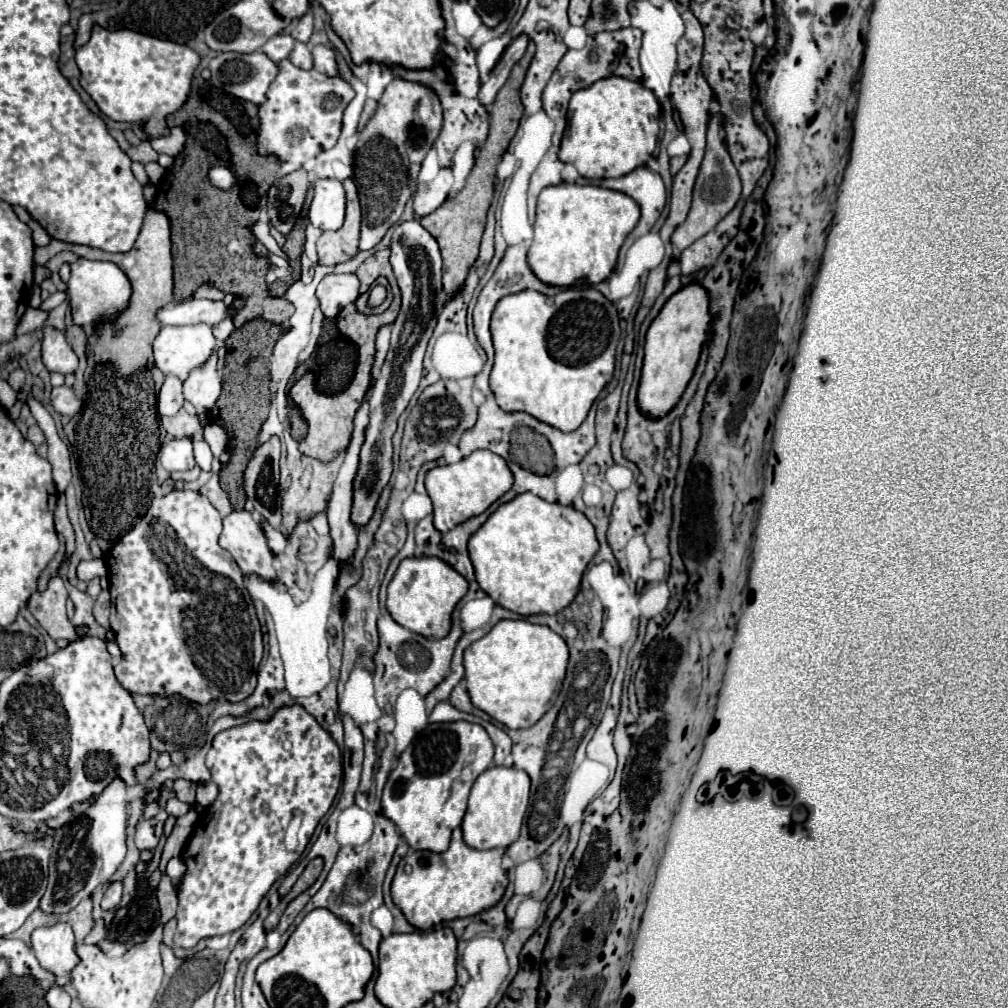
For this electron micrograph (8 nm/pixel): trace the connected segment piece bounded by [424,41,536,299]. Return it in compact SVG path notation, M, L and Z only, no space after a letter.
M528 43L528 49L524 53L524 57L514 65L508 81L504 83L504 87L498 91L494 103L488 107L488 115L490 115L490 135L486 139L486 143L482 145L482 149L476 155L476 163L466 179L466 185L462 187L462 191L456 195L456 199L442 203L442 207L438 207L434 213L424 217L424 229L438 241L440 251L442 251L442 261L444 261L444 293L448 295L448 299L454 299L466 283L466 277L470 273L470 269L474 267L478 253L480 253L480 239L484 233L484 225L486 225L486 213L488 207L492 203L492 195L494 195L494 179L496 179L496 167L502 159L502 155L506 153L512 137L516 135L518 129L518 121L524 113L524 107L520 103L520 85L524 81L524 75L528 71L528 65L532 61L536 53L534 43Z

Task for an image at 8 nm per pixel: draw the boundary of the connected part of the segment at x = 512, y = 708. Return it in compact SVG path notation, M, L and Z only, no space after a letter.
M524 619L498 621L488 635L464 651L466 689L474 707L510 729L528 729L552 709L566 677L568 645L550 627Z

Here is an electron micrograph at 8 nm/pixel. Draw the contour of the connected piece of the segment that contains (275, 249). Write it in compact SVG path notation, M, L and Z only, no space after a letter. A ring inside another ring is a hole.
M266 219L254 223L254 225L252 225L252 231L254 231L254 235L266 245L266 249L268 249L270 253L276 253L276 255L280 255L280 257L288 257L286 251L284 251L284 249L276 243L276 239L272 237L272 233L270 233L270 223L268 223Z

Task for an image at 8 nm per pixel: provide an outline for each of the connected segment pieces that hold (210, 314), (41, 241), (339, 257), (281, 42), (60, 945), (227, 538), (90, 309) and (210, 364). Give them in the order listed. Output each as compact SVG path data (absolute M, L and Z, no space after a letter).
M234 297L232 305L228 307L224 301L210 301L210 299L184 299L178 303L168 303L164 309L158 311L158 321L162 325L194 325L206 323L216 325L234 315L234 311L242 311L246 305L244 297Z
M32 219L32 221L28 223L28 227L30 227L32 233L34 233L34 245L36 245L36 247L44 247L44 245L48 245L48 243L52 241L52 237L50 237L42 227L40 227L38 221Z
M352 179L344 181L344 189L348 193L346 205L346 221L338 231L324 231L316 241L318 261L320 265L338 265L352 259L358 253L358 239L360 239L360 201L356 193L356 185Z
M276 35L270 41L264 43L262 51L272 59L272 61L282 61L288 59L292 49L294 49L294 37L292 35Z
M68 923L34 929L32 951L40 965L56 977L58 987L72 981L72 969L80 963L80 957L74 949L74 931Z
M234 511L224 517L220 547L230 551L244 575L256 575L268 583L276 583L274 553L258 519L248 511Z
M78 259L72 263L72 277L68 281L68 299L72 305L72 319L76 325L96 325L96 321L112 321L132 295L132 285L128 277L110 261L88 261Z
M216 347L204 365L190 371L188 379L184 381L184 397L196 407L198 413L208 413L220 395L220 385L222 379L218 369L218 347Z

